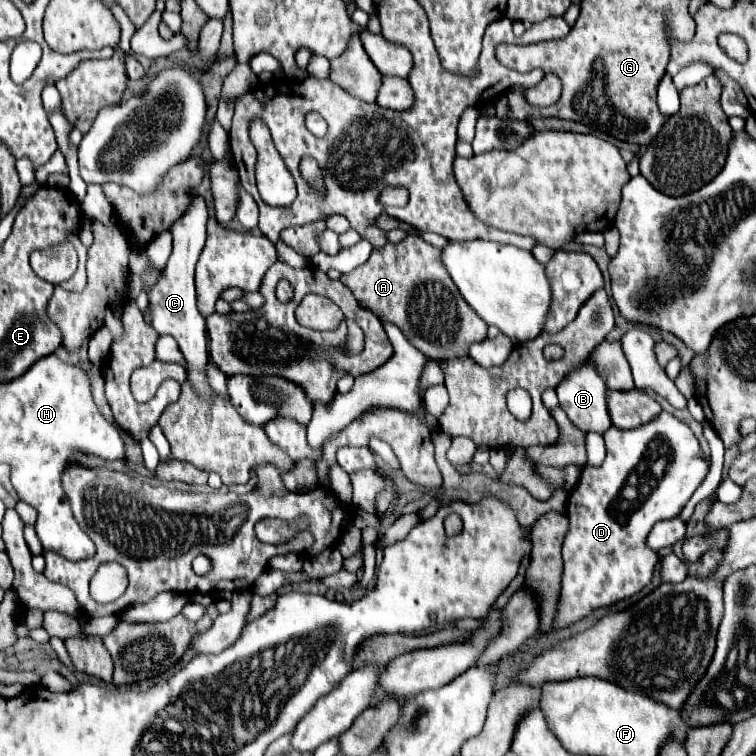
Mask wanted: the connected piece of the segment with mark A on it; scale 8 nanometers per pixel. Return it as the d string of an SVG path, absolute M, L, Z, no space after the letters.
M407 235L401 243L393 245L387 243L383 249L373 249L369 261L363 267L353 269L351 273L342 274L339 281L351 289L355 299L369 307L375 315L379 315L383 321L397 325L407 339L413 339L411 345L421 349L431 359L455 359L455 357L467 357L469 347L473 343L487 339L487 325L483 319L479 319L469 305L465 305L459 289L451 281L449 273L443 265L439 265L441 249L425 243L417 235Z

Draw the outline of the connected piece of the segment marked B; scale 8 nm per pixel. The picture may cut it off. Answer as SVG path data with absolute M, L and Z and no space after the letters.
M585 361L577 371L591 371L591 379L581 373L571 373L571 377L567 375L557 385L559 405L577 429L583 429L585 433L605 433L611 427L611 419L605 405L607 385L589 365L589 361Z

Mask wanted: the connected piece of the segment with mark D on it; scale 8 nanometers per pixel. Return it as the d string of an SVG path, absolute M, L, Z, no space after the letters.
M661 411L653 421L637 429L617 429L611 427L605 433L607 457L601 467L585 467L579 483L569 493L567 517L569 533L563 543L563 583L561 583L561 601L557 611L555 629L569 627L581 621L597 607L611 605L615 601L627 599L641 591L653 575L653 569L659 561L659 555L645 545L645 537L657 521L677 517L683 505L691 499L695 489L705 481L709 473L709 461L705 459L697 437L691 429L673 417L667 411Z

